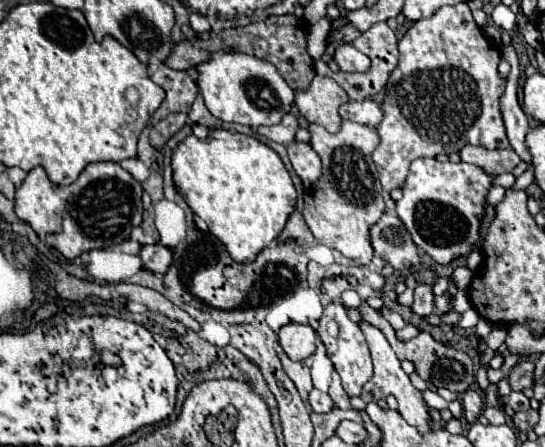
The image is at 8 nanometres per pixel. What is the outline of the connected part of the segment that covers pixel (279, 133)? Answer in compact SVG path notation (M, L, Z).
M285 115L285 119L279 123L279 125L271 125L271 127L257 127L257 133L271 139L271 141L277 141L277 143L291 143L295 139L295 133L299 129L299 119L295 115Z

